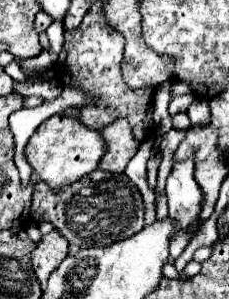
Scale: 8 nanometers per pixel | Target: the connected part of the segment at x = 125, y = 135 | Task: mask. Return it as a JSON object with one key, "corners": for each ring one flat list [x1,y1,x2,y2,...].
{"corners":[[117,119,111,125,101,129,107,141,107,155,101,159,99,167,105,171,113,171,117,175,125,173,127,163,137,153,139,143,133,139,133,131,125,119]]}

